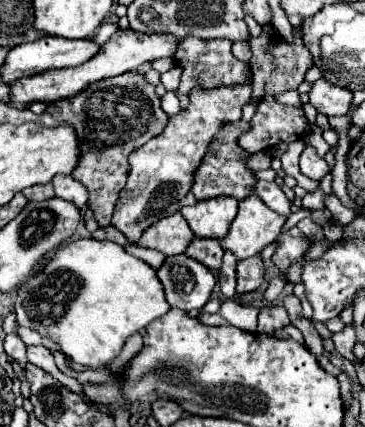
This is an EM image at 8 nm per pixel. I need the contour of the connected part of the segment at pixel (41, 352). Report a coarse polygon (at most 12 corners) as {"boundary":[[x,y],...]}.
{"boundary":[[28,346],[28,362],[56,378],[62,372],[46,346]]}

